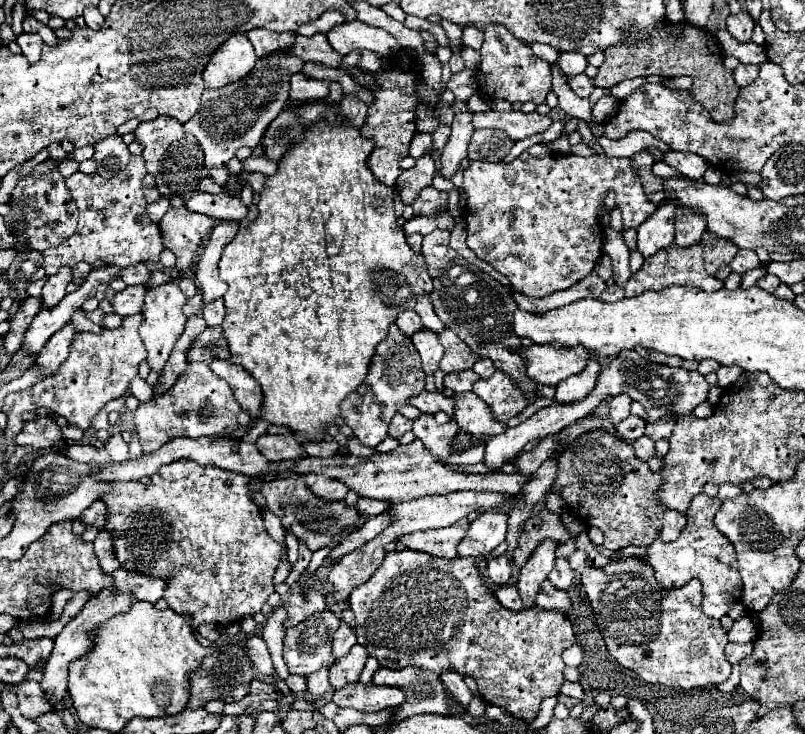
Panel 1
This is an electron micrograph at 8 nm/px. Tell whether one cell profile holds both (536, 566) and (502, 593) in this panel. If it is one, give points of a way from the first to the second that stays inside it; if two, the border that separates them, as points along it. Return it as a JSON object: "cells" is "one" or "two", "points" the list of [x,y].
{"cells":"two","points":[[514,583],[516,585],[516,589],[519,589],[520,597],[523,599],[526,609]]}

